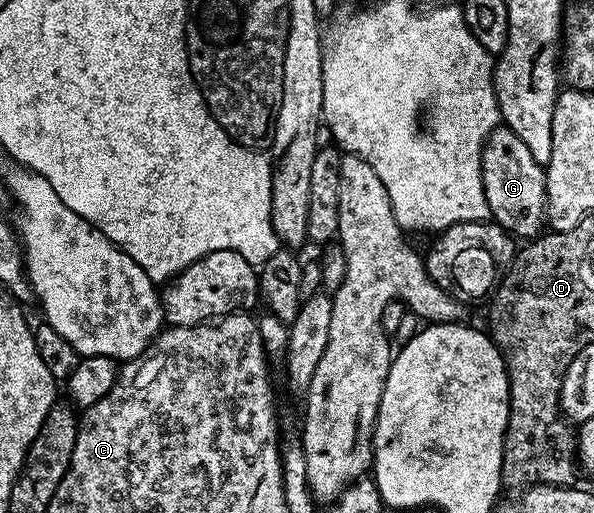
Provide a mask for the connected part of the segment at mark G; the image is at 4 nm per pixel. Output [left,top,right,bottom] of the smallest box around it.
[481,125,547,241]

